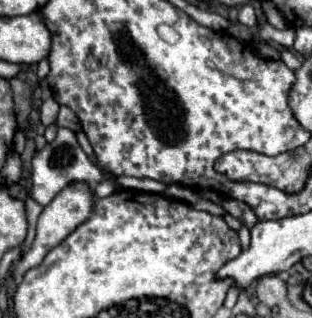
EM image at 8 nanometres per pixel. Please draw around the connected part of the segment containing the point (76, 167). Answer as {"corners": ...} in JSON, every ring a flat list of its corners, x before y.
{"corners":[[59,128,57,138,51,144,45,144,43,150,37,150,33,154,33,178,31,178,31,194,41,204,47,206,65,186,71,182,87,182,89,186,97,186,103,180,101,170,91,164,87,154,77,142,77,136,69,128]]}

